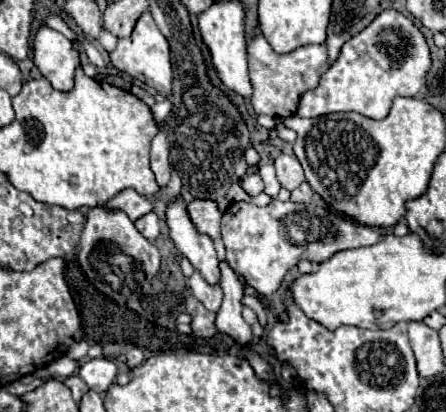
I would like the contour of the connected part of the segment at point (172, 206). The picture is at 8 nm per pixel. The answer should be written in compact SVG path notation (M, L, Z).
M181 198L169 202L167 206L167 226L171 230L171 238L177 246L177 250L193 264L193 268L213 286L219 284L219 278L221 278L221 270L219 270L219 260L217 260L217 252L213 248L213 240L209 236L201 236L195 228L193 228L193 222L189 220L187 212L185 212L185 204Z

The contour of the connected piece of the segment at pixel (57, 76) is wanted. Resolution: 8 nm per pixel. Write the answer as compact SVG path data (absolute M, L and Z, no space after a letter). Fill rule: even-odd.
M41 24L33 40L33 62L55 90L71 90L79 52L61 32Z

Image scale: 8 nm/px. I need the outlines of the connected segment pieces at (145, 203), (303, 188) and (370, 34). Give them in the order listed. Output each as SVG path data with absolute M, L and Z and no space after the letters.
M131 188L119 192L117 196L113 196L113 200L109 200L105 208L109 208L109 210L115 210L117 208L117 210L125 212L133 222L153 210L151 202L145 196L141 196L135 190L131 190Z
M303 182L299 188L295 188L295 190L291 192L291 200L293 200L293 202L305 202L305 204L309 204L311 198L313 198L313 190L309 188L307 182Z
M387 8L373 20L373 24L343 44L339 58L321 76L319 86L301 96L297 116L313 118L351 110L373 120L383 120L389 114L395 96L409 98L425 86L429 68L429 46L419 28L401 12Z

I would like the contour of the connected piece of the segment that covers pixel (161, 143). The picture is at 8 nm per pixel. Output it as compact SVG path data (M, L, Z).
M161 128L159 134L151 142L151 168L155 172L157 184L163 188L169 182L171 176L171 162L169 162L169 144L167 144L167 134Z

